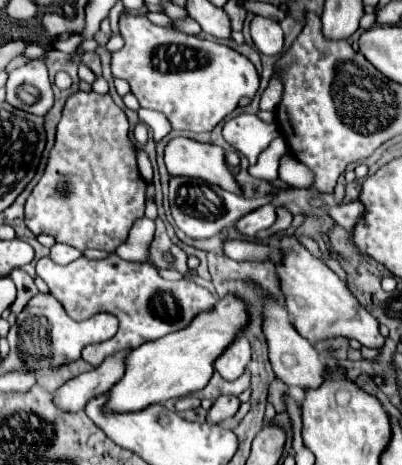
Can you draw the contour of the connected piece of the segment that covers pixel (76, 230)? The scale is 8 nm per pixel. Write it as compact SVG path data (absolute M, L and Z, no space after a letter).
M75 92L67 98L61 120L57 124L55 146L51 148L45 172L25 202L25 222L33 234L49 234L61 244L77 250L97 248L115 252L127 240L127 234L137 218L143 218L147 206L147 180L137 166L137 146L129 138L129 122L125 112L113 102L111 94Z

